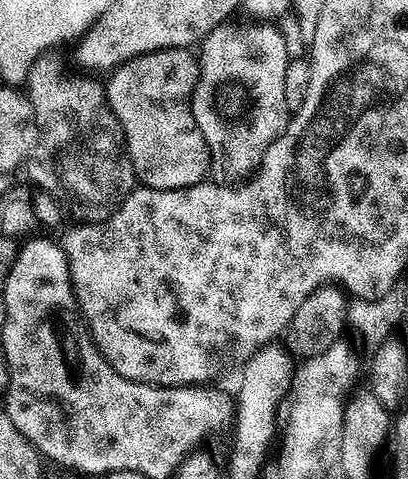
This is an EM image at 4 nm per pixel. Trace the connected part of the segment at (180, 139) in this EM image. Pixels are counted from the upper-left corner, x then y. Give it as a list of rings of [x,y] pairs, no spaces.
[[[177,46],[141,54],[125,62],[123,66],[115,66],[107,78],[110,79],[105,79],[104,82],[106,103],[122,126],[122,137],[126,152],[130,155],[135,179],[153,190],[188,188],[207,181],[211,173],[210,149],[190,111],[189,103],[194,94],[194,85],[198,82],[198,59],[195,51]]]

